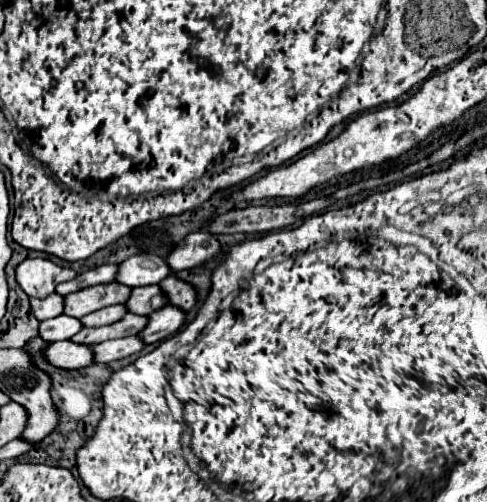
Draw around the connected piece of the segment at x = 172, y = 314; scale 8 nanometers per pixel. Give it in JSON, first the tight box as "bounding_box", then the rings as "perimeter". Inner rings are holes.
{"bounding_box":[138,307,186,345],"perimeter":[[[162,307],[158,311],[152,311],[148,315],[148,323],[146,327],[138,333],[138,337],[142,339],[142,343],[150,345],[150,343],[158,343],[164,341],[166,337],[172,337],[184,323],[186,313],[180,311],[178,307]]]}

